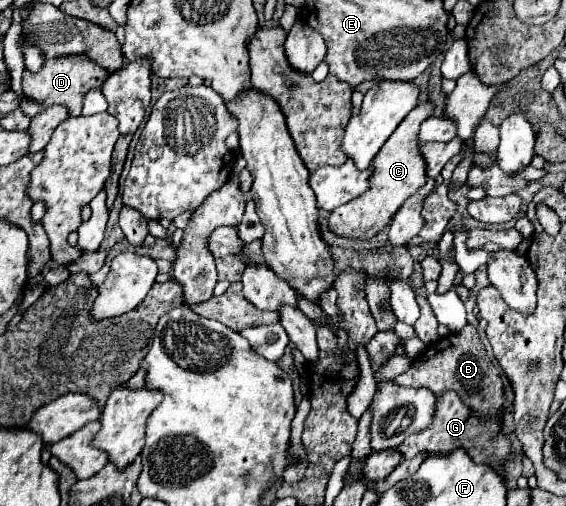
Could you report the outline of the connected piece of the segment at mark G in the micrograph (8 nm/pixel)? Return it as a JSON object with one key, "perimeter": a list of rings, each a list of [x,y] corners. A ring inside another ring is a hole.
{"perimeter":[[[445,390],[437,396],[431,424],[421,432],[411,434],[407,440],[403,440],[403,444],[397,446],[403,460],[411,460],[421,452],[427,452],[429,456],[447,456],[457,448],[463,448],[467,454],[471,454],[475,462],[497,468],[505,466],[517,454],[511,446],[511,440],[505,436],[503,420],[499,416],[483,418],[479,412],[473,412],[469,406],[465,406],[453,390]]]}

